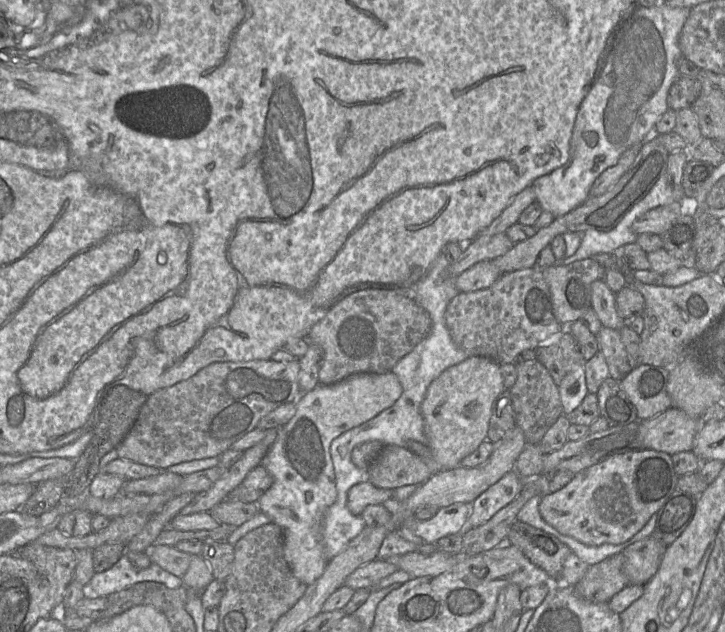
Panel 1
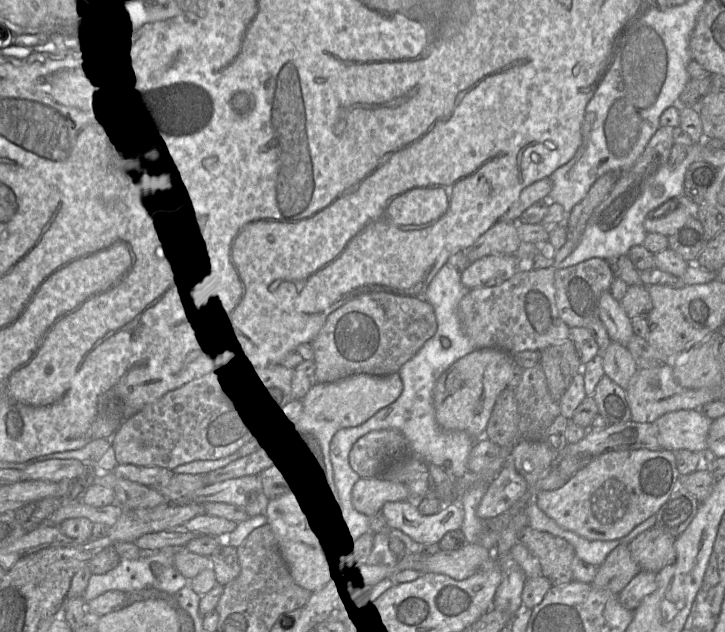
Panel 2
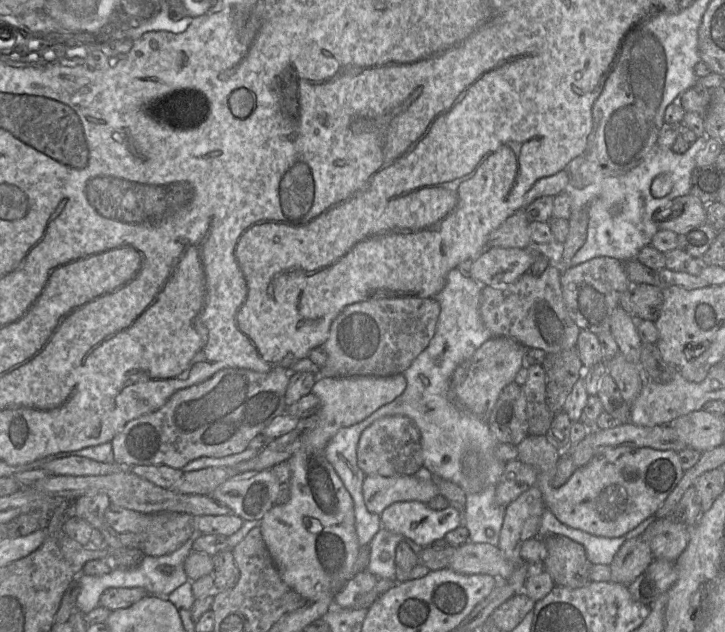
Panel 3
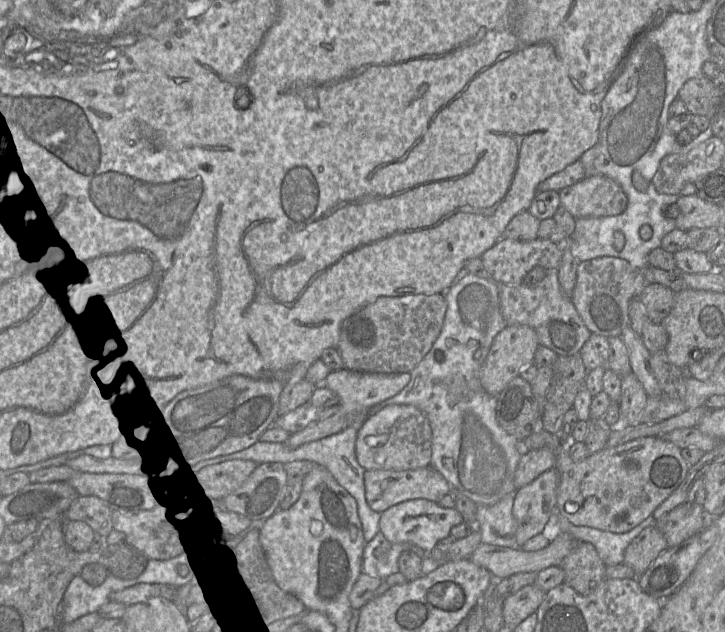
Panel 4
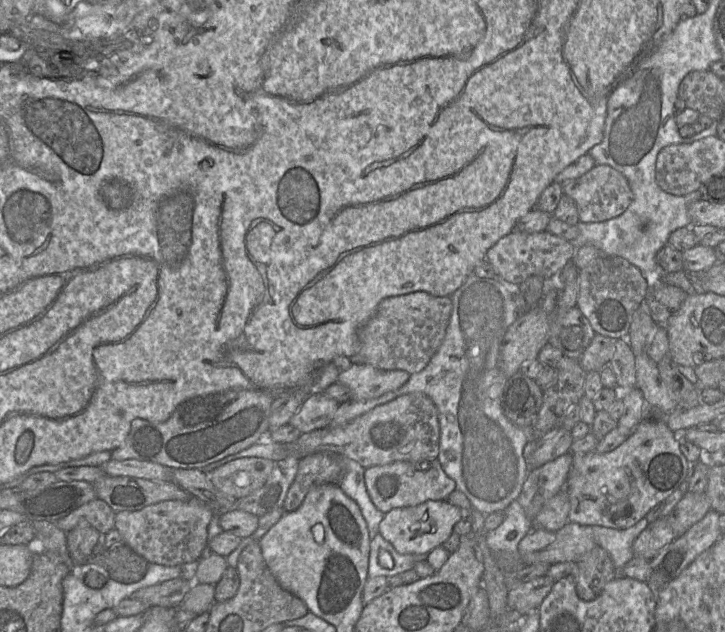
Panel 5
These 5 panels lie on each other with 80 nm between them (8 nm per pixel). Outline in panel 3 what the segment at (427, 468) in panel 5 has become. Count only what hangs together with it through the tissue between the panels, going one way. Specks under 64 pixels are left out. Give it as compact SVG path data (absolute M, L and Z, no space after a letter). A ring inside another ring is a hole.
M365 475L362 493L367 510L379 516L393 503L419 501L427 504L439 495L434 478L422 479L416 475Z

